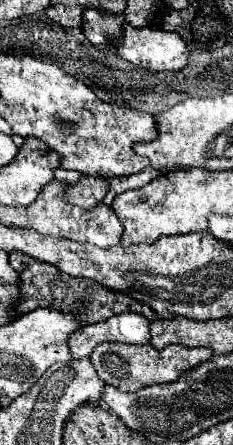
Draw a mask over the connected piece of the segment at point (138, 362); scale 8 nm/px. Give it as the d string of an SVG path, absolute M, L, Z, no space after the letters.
M104 342L94 348L90 358L92 358L94 370L98 372L100 380L104 380L110 386L116 386L122 392L136 392L150 384L166 384L166 382L178 380L178 376L184 374L186 370L196 368L198 364L210 360L212 350L170 344L158 352L150 344L138 346L138 344L122 344L122 342Z

